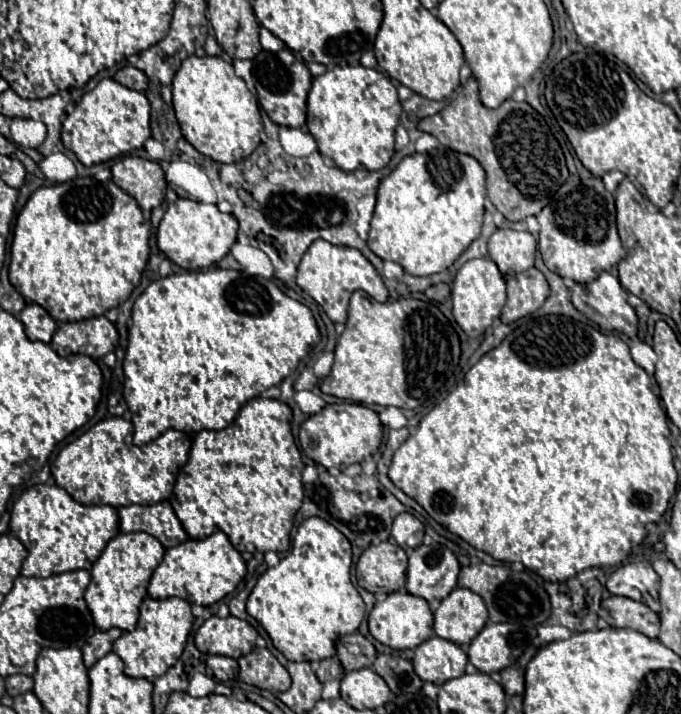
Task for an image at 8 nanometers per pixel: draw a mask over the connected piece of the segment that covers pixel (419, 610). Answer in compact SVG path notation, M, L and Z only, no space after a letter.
M408 592L388 594L384 600L374 604L374 610L368 616L370 634L378 642L382 642L390 648L396 648L396 650L406 650L406 648L420 646L420 642L428 640L434 634L432 624L434 624L434 618L432 618L432 610L430 610L428 602L424 598L408 594Z

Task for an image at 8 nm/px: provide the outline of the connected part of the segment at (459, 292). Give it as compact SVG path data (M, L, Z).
M476 258L468 260L456 274L454 284L452 284L452 312L460 328L472 336L478 338L484 334L484 330L494 322L494 318L500 316L500 310L506 302L506 282L496 266L494 260L486 258Z

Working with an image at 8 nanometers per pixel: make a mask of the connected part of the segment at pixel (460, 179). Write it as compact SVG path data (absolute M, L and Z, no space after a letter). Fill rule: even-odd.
M450 148L406 156L378 186L368 246L382 260L400 264L408 274L444 272L480 236L486 200L486 174L480 162Z

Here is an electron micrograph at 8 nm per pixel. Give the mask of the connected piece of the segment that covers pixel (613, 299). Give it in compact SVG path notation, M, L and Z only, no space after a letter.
M602 272L594 282L576 284L572 288L572 304L576 306L578 312L588 316L602 330L624 332L630 338L636 338L636 334L638 334L638 316L636 316L636 310L628 304L628 292L622 288L620 280L616 276L612 276L610 272Z

